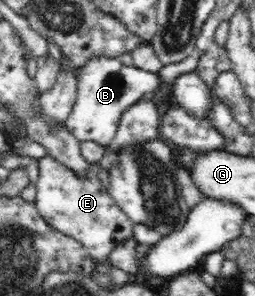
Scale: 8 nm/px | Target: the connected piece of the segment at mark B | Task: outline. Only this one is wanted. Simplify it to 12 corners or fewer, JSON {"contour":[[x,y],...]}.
{"contour":[[118,57],[77,69],[65,127],[112,142],[121,114],[160,86],[158,73]]}

